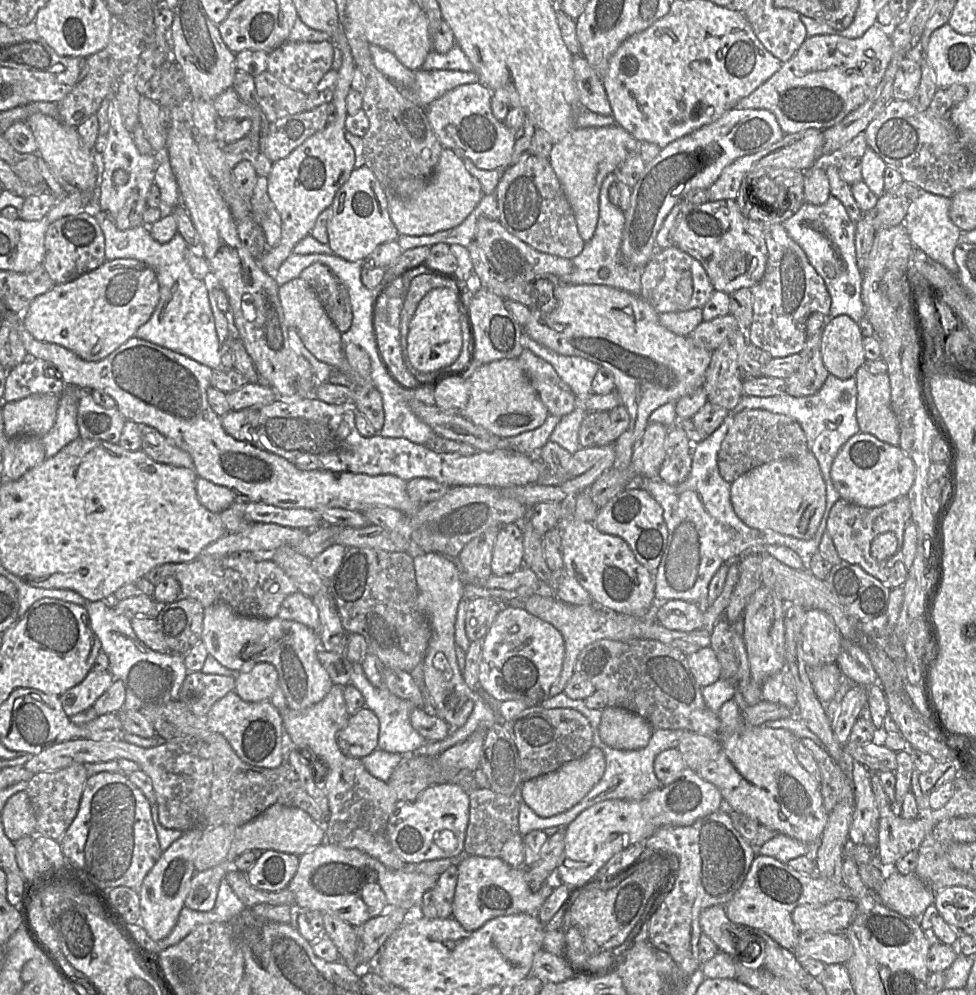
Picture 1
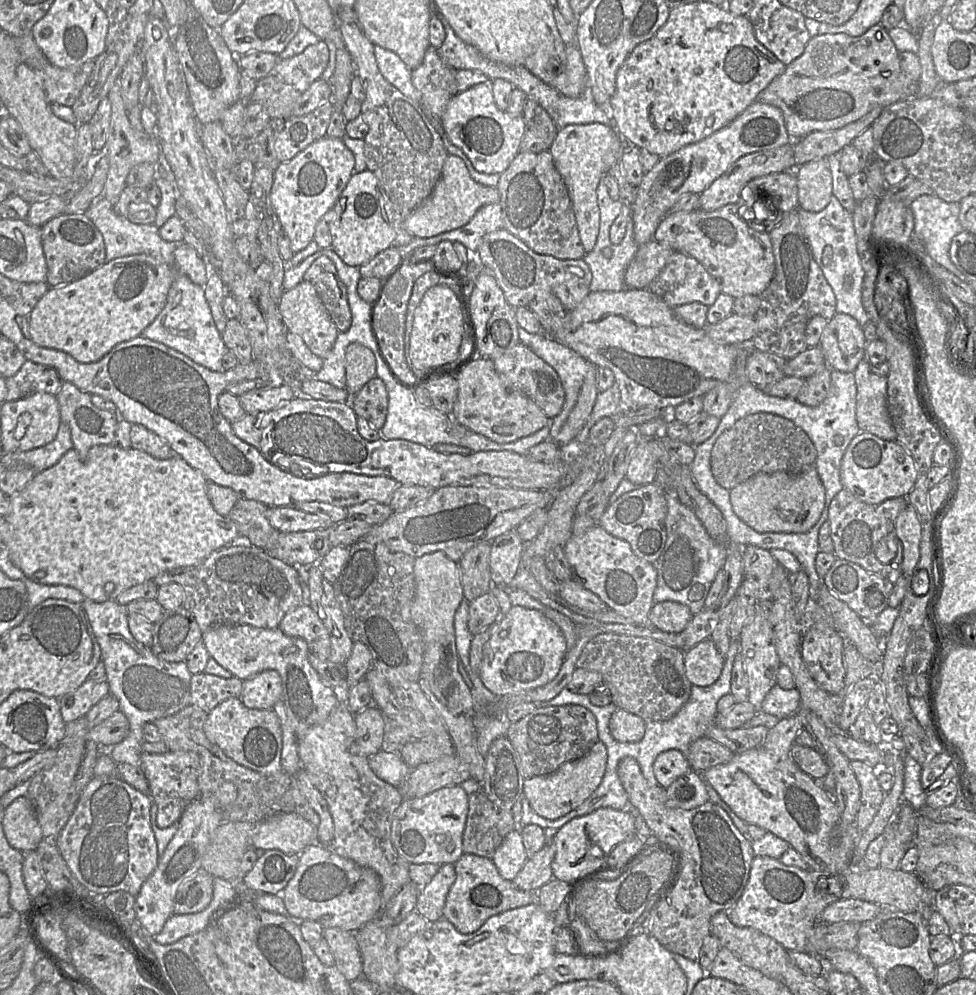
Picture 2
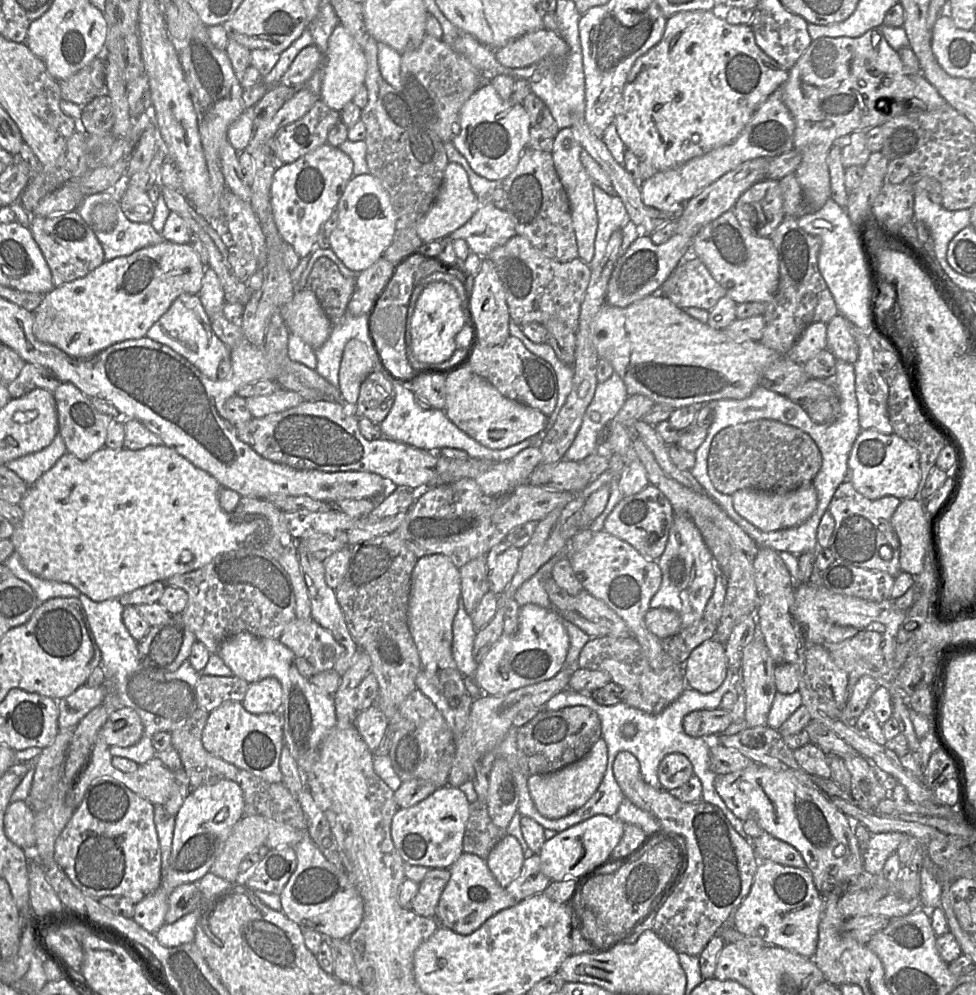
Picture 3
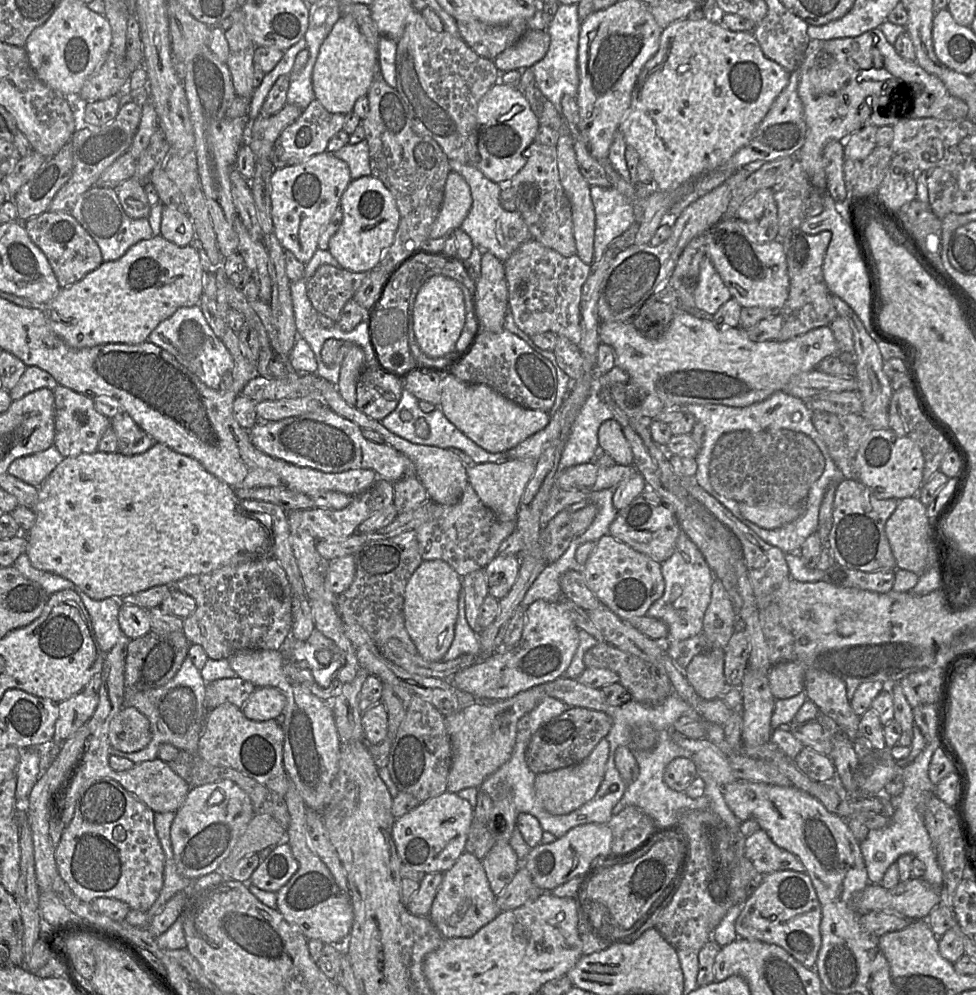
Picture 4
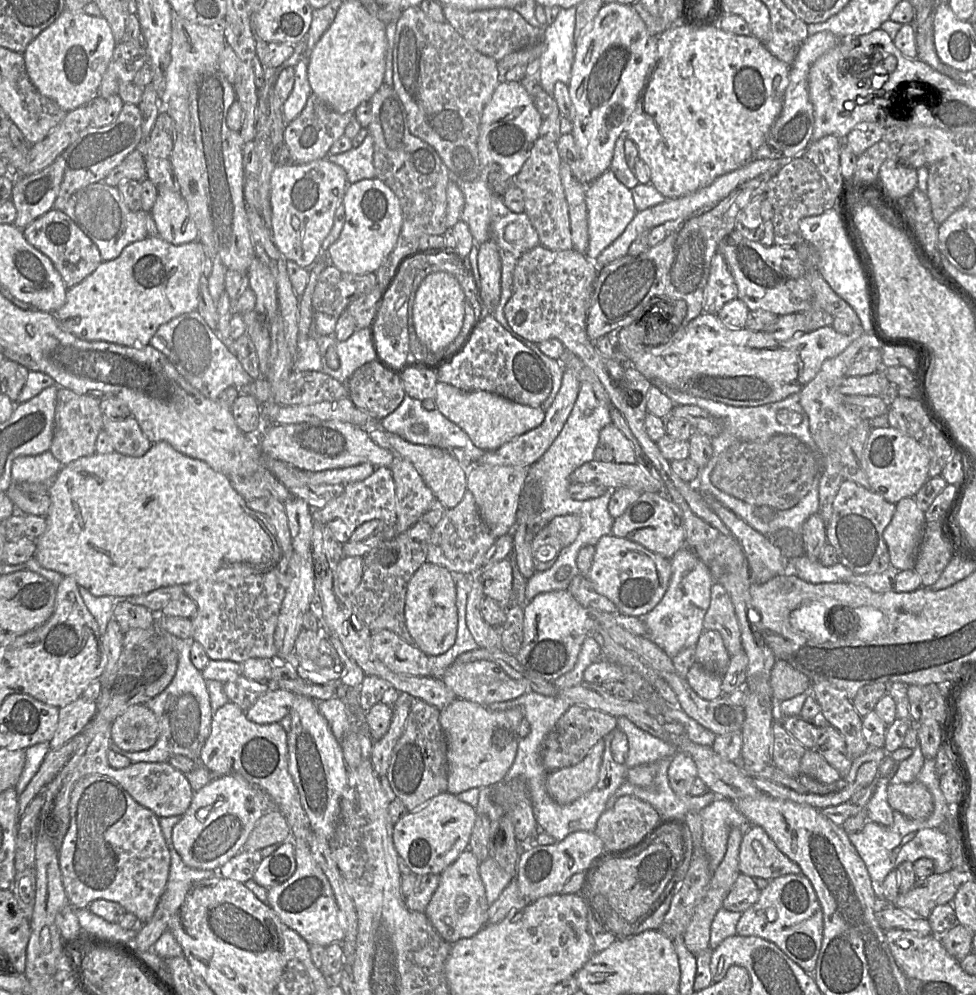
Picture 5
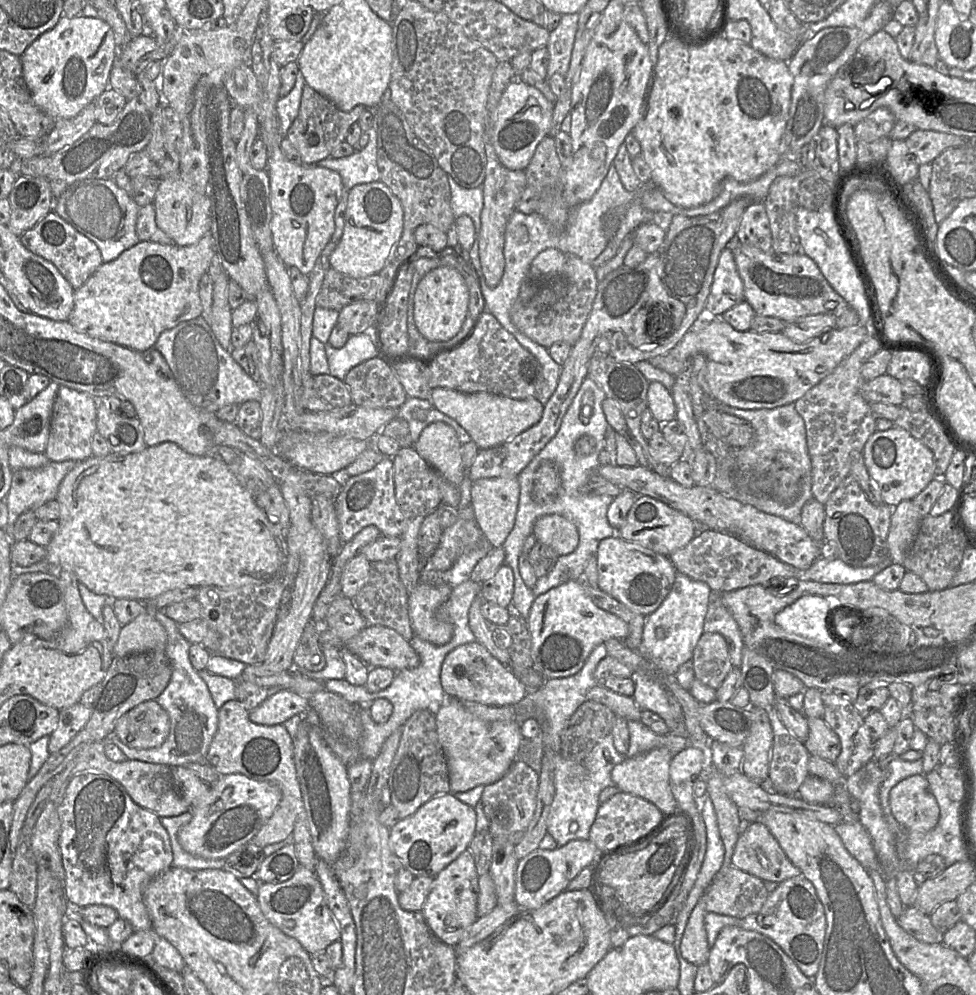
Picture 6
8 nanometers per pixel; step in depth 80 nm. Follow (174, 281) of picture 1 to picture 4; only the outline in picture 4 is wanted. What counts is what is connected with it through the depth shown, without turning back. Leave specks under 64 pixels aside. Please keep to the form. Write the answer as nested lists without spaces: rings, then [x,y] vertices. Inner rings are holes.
[[[93,186],[83,193],[69,212],[100,248],[104,261],[115,261],[142,240],[153,238],[148,218],[133,219],[124,212],[116,189]],[[199,305],[179,308],[150,333],[147,341],[164,349],[207,387],[217,390],[222,375],[232,371],[234,361],[223,342],[213,333]]]

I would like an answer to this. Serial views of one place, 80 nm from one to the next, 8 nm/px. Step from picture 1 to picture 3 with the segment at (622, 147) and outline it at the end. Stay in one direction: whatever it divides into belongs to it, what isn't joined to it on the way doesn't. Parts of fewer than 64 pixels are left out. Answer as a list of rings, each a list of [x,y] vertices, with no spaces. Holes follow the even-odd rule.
[[[566,127],[560,129],[555,136],[551,154],[553,156],[555,169],[569,199],[573,227],[578,246],[578,258],[584,263],[589,263],[591,262],[595,251],[598,217],[593,194],[594,185],[580,160],[582,149],[582,145],[573,135],[572,128]]]

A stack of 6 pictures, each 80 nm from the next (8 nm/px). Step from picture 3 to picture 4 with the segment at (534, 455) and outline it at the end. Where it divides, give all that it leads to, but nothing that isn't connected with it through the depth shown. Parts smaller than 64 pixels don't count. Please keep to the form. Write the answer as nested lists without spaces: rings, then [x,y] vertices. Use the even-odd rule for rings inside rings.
[[[534,459],[505,460],[499,463],[471,464],[467,466],[467,480],[481,501],[501,521],[516,520],[523,492],[535,471]]]

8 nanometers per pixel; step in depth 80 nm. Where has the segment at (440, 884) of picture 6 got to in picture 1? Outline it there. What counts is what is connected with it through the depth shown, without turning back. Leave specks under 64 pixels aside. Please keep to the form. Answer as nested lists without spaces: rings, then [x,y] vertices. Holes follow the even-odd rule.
[[[467,855],[457,865],[458,877],[452,904],[452,917],[456,919],[466,931],[475,931],[488,920],[498,916],[527,913],[537,914],[544,901],[553,891],[553,877],[551,881],[543,883],[538,891],[533,891],[524,878],[525,867],[514,868],[500,857],[483,857]]]

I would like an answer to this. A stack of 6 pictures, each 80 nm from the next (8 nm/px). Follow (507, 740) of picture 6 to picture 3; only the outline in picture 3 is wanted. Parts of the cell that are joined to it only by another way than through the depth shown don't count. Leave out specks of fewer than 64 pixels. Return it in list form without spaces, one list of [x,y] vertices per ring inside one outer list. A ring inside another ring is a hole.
[[[564,667],[555,677],[511,691],[502,696],[483,695],[474,699],[469,715],[467,730],[456,741],[455,756],[448,776],[447,785],[460,787],[472,780],[483,756],[492,751],[513,727],[516,715],[528,708],[540,708],[558,693],[569,689],[569,681],[576,667]]]

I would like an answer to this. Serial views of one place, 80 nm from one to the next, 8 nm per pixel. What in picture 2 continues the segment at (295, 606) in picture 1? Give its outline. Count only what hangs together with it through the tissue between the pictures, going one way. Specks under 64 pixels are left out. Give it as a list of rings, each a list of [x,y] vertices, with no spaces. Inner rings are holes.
[[[307,602],[288,611],[278,627],[287,636],[304,639],[309,652],[328,660],[331,651],[329,633]]]

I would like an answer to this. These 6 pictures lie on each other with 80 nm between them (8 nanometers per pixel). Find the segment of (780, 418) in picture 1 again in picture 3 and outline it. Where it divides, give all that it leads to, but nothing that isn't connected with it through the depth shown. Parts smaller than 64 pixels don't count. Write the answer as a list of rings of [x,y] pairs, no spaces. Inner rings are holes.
[[[771,419],[740,423],[721,430],[708,456],[708,474],[714,487],[732,495],[740,489],[784,494],[812,483],[822,465],[821,452],[806,432]]]

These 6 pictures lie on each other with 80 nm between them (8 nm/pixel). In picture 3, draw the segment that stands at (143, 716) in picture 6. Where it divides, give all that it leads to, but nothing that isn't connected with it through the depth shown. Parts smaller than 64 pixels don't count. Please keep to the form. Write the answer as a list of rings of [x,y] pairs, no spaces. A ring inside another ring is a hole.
[[[119,707],[109,714],[102,728],[102,737],[109,747],[130,747],[141,740],[143,732],[138,713],[129,707]]]

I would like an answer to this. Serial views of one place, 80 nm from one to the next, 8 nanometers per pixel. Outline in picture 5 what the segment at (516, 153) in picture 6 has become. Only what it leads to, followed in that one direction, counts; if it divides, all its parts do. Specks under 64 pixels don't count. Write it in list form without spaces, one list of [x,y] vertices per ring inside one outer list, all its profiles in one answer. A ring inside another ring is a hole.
[[[499,82],[481,115],[477,145],[482,166],[487,168],[498,164],[507,175],[514,178],[527,161],[532,145],[539,138],[542,122],[543,117],[520,82]]]

